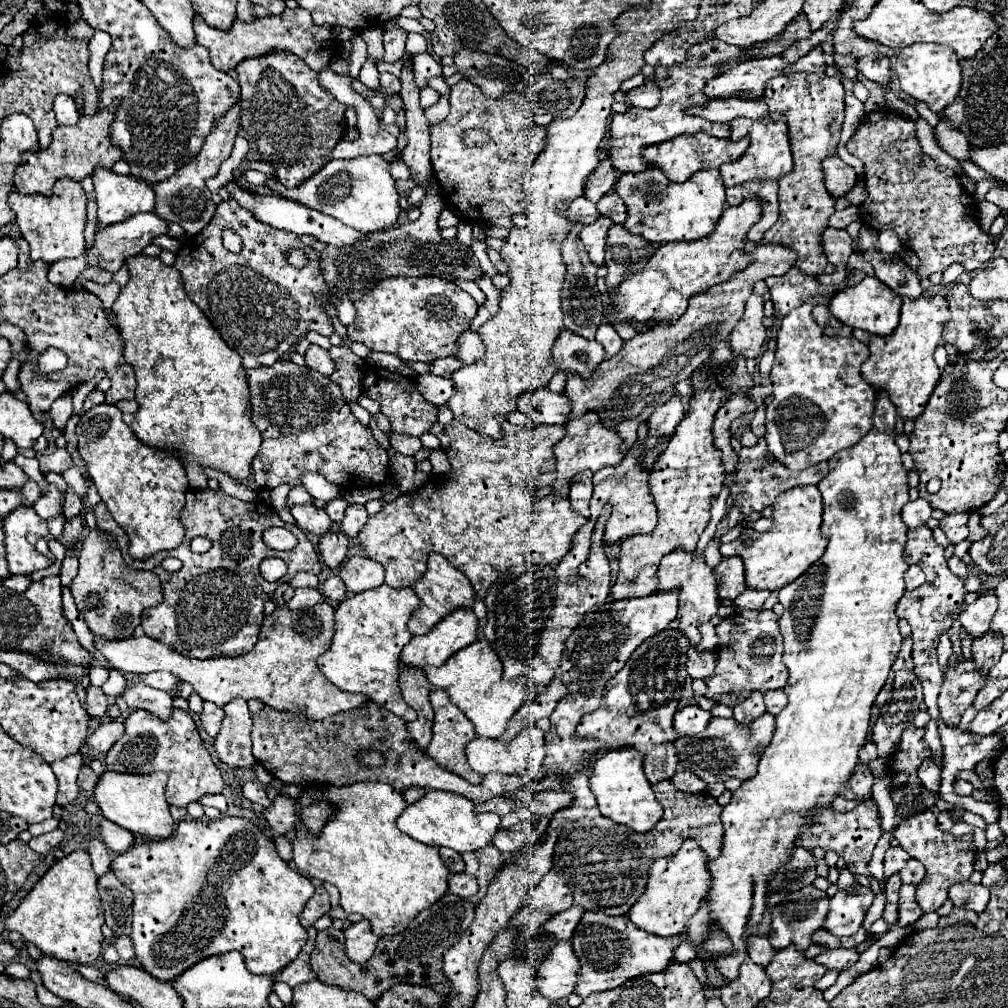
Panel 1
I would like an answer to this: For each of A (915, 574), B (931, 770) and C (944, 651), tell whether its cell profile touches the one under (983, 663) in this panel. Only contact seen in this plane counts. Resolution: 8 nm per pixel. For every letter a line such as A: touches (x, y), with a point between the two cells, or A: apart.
A: apart
B: apart
C: apart

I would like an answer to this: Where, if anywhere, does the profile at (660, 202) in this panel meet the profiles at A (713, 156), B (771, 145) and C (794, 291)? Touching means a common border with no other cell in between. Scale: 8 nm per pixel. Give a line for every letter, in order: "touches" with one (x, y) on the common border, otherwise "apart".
A: touches (681, 181)
B: touches (721, 179)
C: apart

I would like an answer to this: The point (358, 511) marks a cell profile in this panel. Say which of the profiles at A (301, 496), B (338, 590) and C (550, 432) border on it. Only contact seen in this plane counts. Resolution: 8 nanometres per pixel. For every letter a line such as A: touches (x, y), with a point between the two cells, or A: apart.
A: apart
B: apart
C: touches (362, 526)

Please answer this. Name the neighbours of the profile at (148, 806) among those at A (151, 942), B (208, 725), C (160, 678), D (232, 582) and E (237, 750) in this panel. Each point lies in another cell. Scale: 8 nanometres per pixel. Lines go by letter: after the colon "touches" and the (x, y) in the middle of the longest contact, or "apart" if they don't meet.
A: touches (161, 838)
B: apart
C: apart
D: apart
E: apart

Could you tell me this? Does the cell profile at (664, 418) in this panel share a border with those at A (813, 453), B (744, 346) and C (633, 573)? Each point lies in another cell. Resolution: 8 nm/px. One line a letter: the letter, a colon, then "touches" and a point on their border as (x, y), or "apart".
A: apart
B: apart
C: touches (676, 426)

